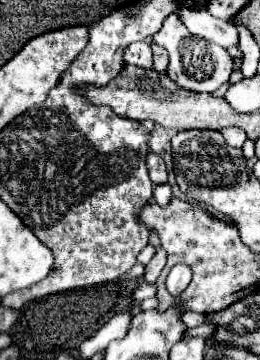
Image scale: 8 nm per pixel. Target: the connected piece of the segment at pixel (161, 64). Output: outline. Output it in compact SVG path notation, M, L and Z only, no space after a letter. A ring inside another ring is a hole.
M151 44L153 46L153 68L157 72L165 72L167 70L167 64L169 64L169 56L167 56L167 50L157 46L157 44Z

